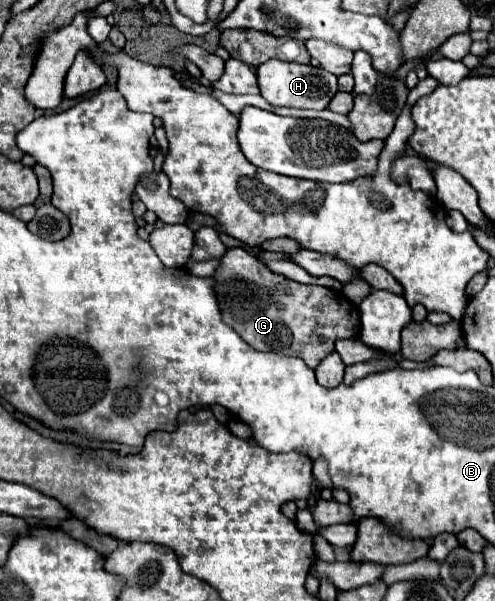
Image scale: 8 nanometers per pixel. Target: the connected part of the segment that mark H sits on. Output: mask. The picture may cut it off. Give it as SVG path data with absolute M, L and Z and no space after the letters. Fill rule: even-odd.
M270 59L256 69L256 75L258 75L262 97L274 107L324 109L338 91L334 75L314 65L300 65L300 63L286 63L280 59Z

